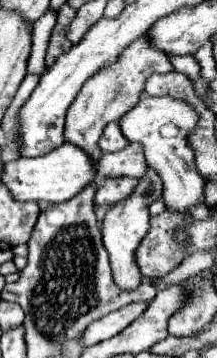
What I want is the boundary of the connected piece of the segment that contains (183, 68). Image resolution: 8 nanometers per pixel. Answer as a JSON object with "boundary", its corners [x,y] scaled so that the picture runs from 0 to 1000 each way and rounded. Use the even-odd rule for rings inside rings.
{"boundary":[[[779,154],[779,176],[797,182],[806,198],[853,204],[871,221],[917,215],[917,176],[899,170],[889,154]]]}

